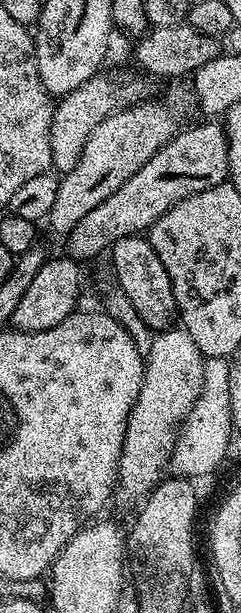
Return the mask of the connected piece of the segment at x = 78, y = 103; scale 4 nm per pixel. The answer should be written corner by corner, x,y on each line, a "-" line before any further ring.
120,73
117,77
104,76
90,78
86,83
82,83
82,87
70,91
55,102
50,123
50,151
53,166
61,174
69,173
74,163
78,163
82,147
86,147
86,139
90,139
98,123
105,121
110,114
118,113
130,105
137,105
139,101
149,96
147,85
149,82
143,76
135,77
132,73

